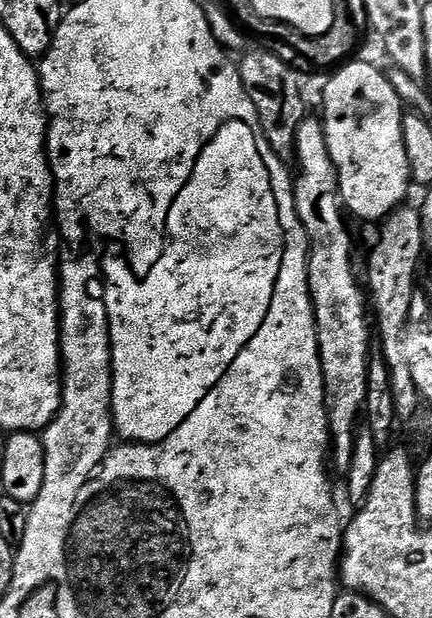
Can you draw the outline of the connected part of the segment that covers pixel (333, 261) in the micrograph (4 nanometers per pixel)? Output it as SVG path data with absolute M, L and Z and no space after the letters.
M305 116L299 125L294 159L295 162L298 161L298 173L296 169L293 180L294 208L310 241L309 293L310 301L313 303L314 322L317 324L318 350L324 375L326 410L329 415L332 442L332 463L333 466L334 463L336 465L334 466L336 473L338 471L340 475L346 475L353 461L354 439L358 429L356 423L361 420L367 399L367 371L370 369L369 358L372 353L369 341L370 337L372 339L372 333L371 330L370 333L368 331L368 307L363 288L361 291L356 283L352 267L352 241L342 215L344 211L338 191L338 173L335 171L327 149L325 129L317 116Z

